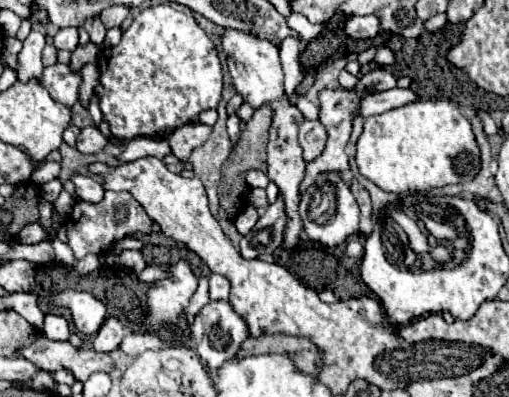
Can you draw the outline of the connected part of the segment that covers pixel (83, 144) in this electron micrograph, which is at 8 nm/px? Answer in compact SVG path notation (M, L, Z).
M94 125L82 129L82 133L80 133L78 139L76 139L76 149L78 149L80 153L86 153L86 155L98 153L98 151L104 149L106 145L108 145L108 139L106 139Z

